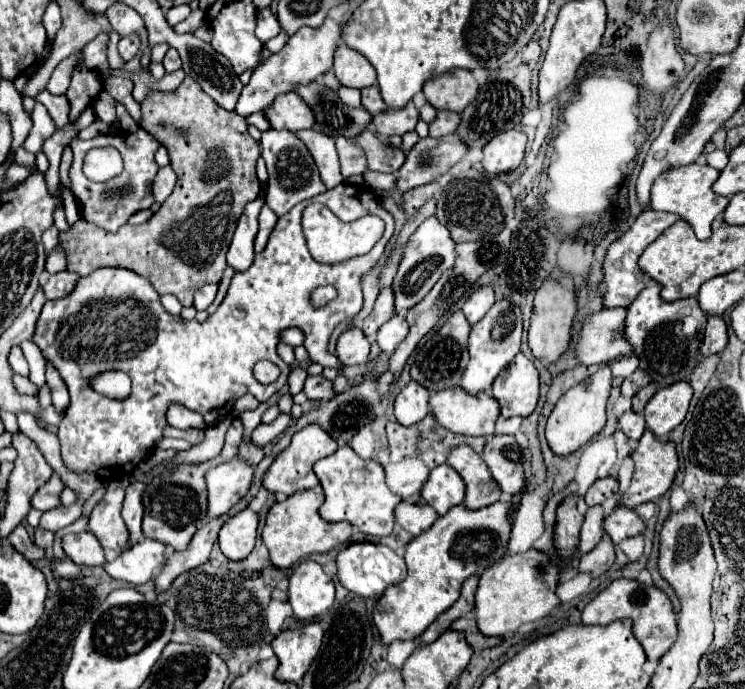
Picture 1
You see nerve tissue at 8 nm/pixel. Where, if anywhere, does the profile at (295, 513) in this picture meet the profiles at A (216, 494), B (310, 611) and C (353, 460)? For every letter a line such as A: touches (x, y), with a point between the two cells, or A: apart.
A: apart
B: touches (298, 562)
C: touches (326, 519)

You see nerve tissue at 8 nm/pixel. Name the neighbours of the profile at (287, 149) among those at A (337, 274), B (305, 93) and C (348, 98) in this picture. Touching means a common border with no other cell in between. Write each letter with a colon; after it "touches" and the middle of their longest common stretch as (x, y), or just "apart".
A: touches (302, 201)
B: apart
C: apart

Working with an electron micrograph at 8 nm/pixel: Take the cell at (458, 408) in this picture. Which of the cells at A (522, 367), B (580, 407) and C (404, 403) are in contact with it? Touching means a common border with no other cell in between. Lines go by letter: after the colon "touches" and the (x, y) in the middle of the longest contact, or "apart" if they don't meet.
A: touches (496, 401)
B: apart
C: touches (428, 402)

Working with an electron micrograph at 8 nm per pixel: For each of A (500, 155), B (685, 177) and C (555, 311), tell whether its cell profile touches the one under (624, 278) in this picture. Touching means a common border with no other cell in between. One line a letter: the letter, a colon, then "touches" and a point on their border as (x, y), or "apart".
A: apart
B: touches (665, 211)
C: apart

